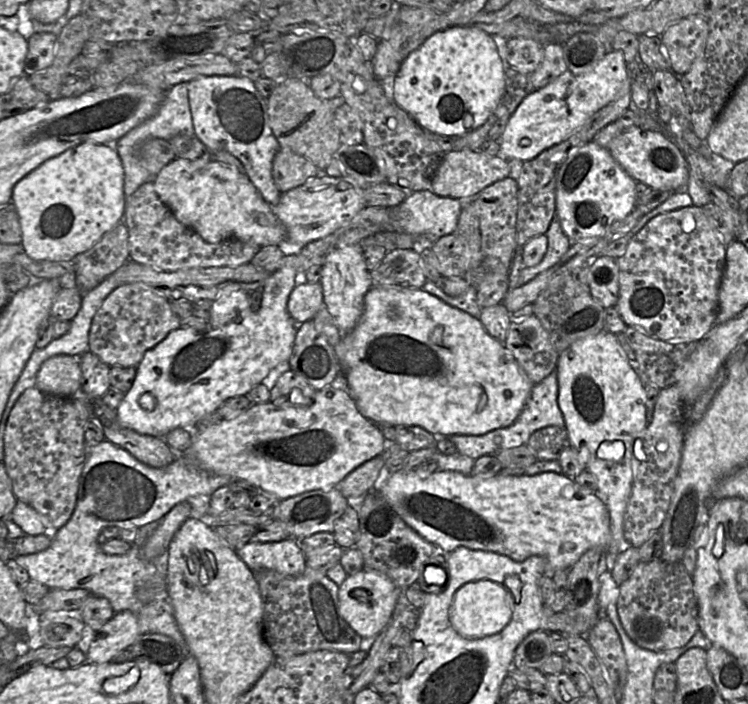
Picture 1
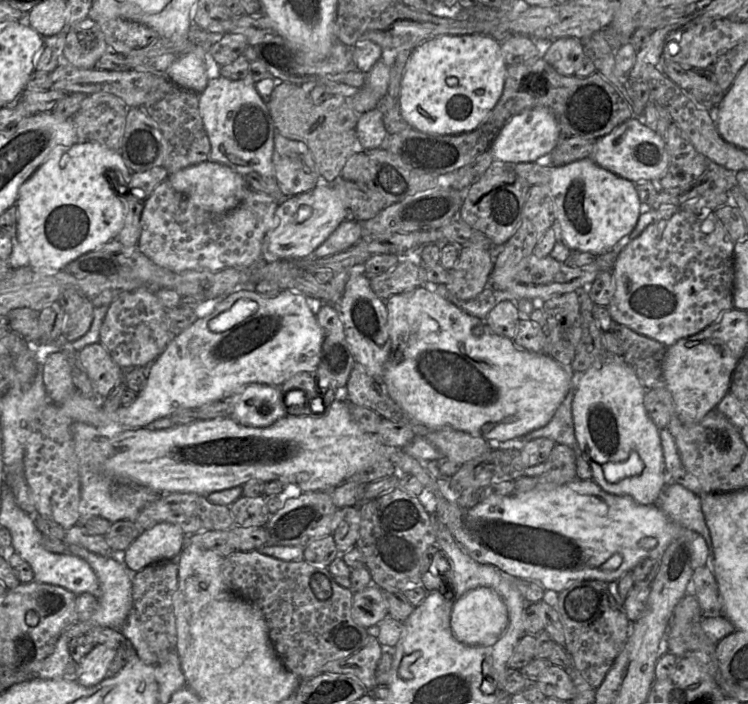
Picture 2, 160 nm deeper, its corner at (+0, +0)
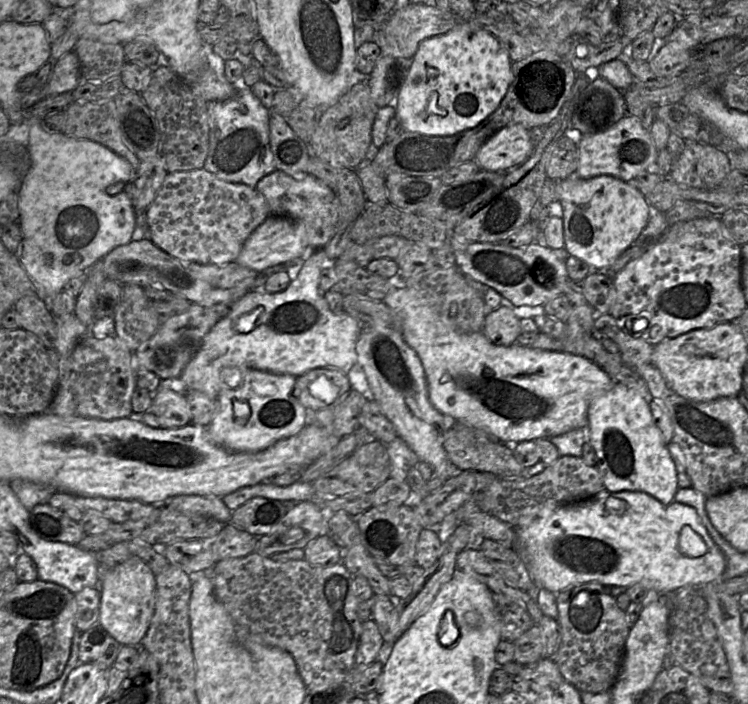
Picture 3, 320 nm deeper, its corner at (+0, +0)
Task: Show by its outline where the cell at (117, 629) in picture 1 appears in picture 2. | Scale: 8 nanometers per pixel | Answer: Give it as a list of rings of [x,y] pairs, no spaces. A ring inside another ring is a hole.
[[[97,644],[78,664],[76,681],[92,687],[108,676],[109,667],[116,656],[117,650],[105,644]]]

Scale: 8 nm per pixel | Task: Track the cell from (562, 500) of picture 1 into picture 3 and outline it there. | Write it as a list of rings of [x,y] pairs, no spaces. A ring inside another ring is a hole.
[[[603,489],[590,499],[563,504],[547,516],[537,518],[529,525],[516,529],[518,531],[518,545],[520,549],[516,545],[513,547],[522,555],[534,584],[539,588],[547,589],[554,594],[559,593],[571,585],[587,582],[598,582],[609,587],[614,585],[629,587],[634,584],[641,584],[648,589],[656,590],[660,594],[667,592],[679,592],[682,588],[702,586],[704,584],[722,579],[721,577],[726,567],[726,559],[723,552],[711,538],[706,527],[693,507],[675,501],[669,505],[663,505],[657,499],[644,492],[609,492]]]

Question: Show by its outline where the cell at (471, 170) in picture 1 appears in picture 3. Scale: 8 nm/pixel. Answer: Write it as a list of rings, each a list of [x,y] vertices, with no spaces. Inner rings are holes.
[[[577,175],[556,183],[556,201],[561,205],[564,224],[564,249],[571,256],[586,262],[592,270],[606,270],[629,248],[646,227],[651,216],[647,198],[629,182],[610,175],[584,179]]]

